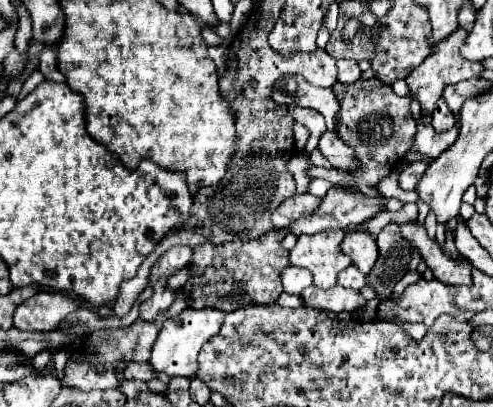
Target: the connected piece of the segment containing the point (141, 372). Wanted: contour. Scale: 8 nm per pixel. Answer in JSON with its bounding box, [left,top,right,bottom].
[125,362,157,380]

